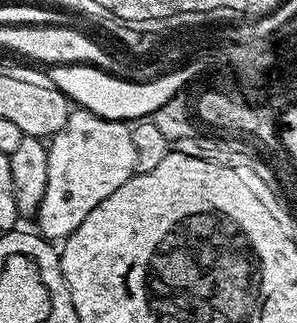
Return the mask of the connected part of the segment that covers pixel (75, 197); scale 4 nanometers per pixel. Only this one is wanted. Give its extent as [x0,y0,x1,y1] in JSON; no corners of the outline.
[34,107,136,242]

